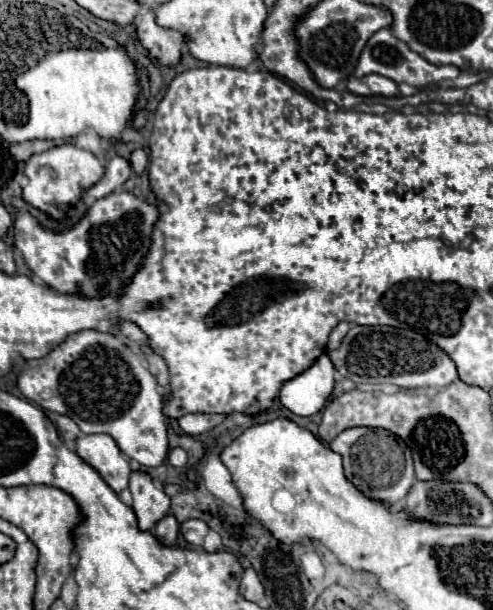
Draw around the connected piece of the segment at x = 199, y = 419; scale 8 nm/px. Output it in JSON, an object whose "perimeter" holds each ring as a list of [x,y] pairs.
{"perimeter":[[[196,413],[196,415],[184,415],[182,419],[178,419],[178,423],[180,423],[184,433],[200,435],[200,433],[206,433],[206,431],[214,429],[224,419],[226,419],[224,415],[202,415],[202,413]]]}

